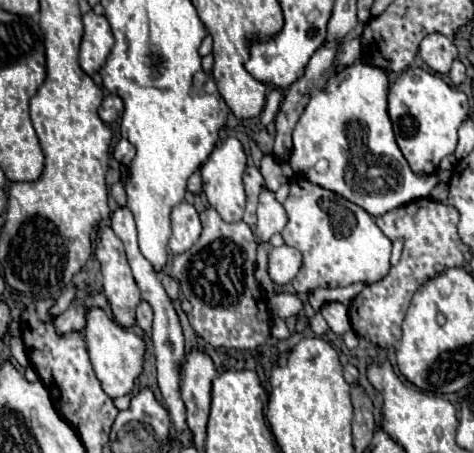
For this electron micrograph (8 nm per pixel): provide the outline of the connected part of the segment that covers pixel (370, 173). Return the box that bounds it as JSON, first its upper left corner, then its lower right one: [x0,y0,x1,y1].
[289,60,439,216]

